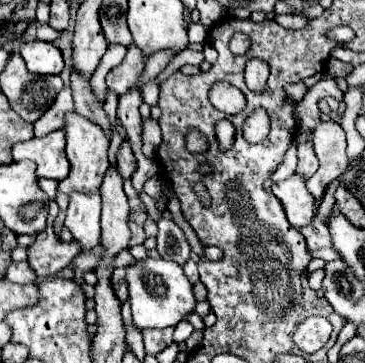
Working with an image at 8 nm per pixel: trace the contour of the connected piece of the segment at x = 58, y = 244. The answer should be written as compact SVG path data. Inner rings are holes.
M55 199L49 202L49 212L45 231L41 231L35 239L35 243L29 247L27 261L35 269L39 277L53 277L59 269L69 265L79 253L81 245L77 241L61 241L54 232L54 220L56 219L59 206Z

